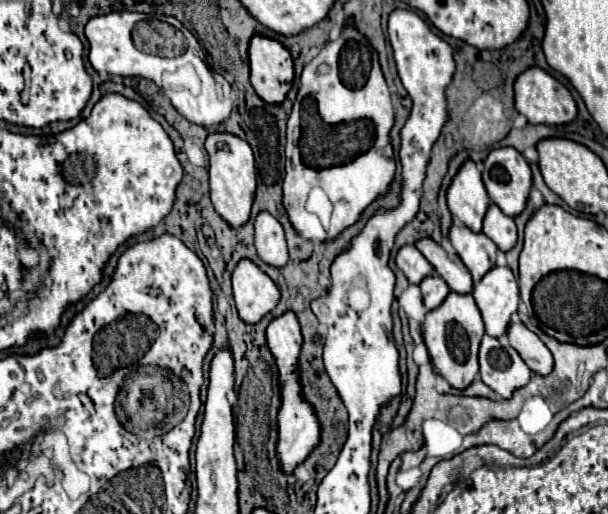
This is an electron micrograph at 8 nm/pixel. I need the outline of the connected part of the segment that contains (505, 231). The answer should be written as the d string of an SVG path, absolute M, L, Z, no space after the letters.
M492 203L486 217L484 217L484 233L496 243L500 251L514 249L518 235L516 235L516 223L512 217L502 215L502 211Z

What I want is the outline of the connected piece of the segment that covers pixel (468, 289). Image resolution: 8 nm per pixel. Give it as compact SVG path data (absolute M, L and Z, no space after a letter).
M422 239L416 243L416 247L434 265L436 273L448 283L448 287L454 293L460 293L460 295L472 293L472 275L470 271L466 271L466 265L458 255L448 255L432 239Z

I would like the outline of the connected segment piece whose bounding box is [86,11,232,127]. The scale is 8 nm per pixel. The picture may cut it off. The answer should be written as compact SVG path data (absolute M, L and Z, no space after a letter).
M112 11L108 15L100 15L88 21L86 25L86 37L90 43L90 63L98 73L110 73L120 77L144 77L154 81L160 91L172 101L174 109L188 119L190 123L212 127L220 125L230 117L232 111L232 89L230 83L218 73L212 73L206 65L206 55L198 43L196 37L174 17L164 17L166 23L174 25L178 31L186 37L186 51L180 57L166 59L166 57L150 57L134 47L132 43L132 29L138 21L150 19L150 15L144 13L132 13L132 11Z

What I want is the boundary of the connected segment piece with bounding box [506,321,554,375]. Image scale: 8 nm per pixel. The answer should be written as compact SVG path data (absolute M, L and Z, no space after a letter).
M510 323L508 327L508 341L518 351L522 361L536 373L536 375L550 375L554 369L554 359L542 339L532 333L524 323Z

